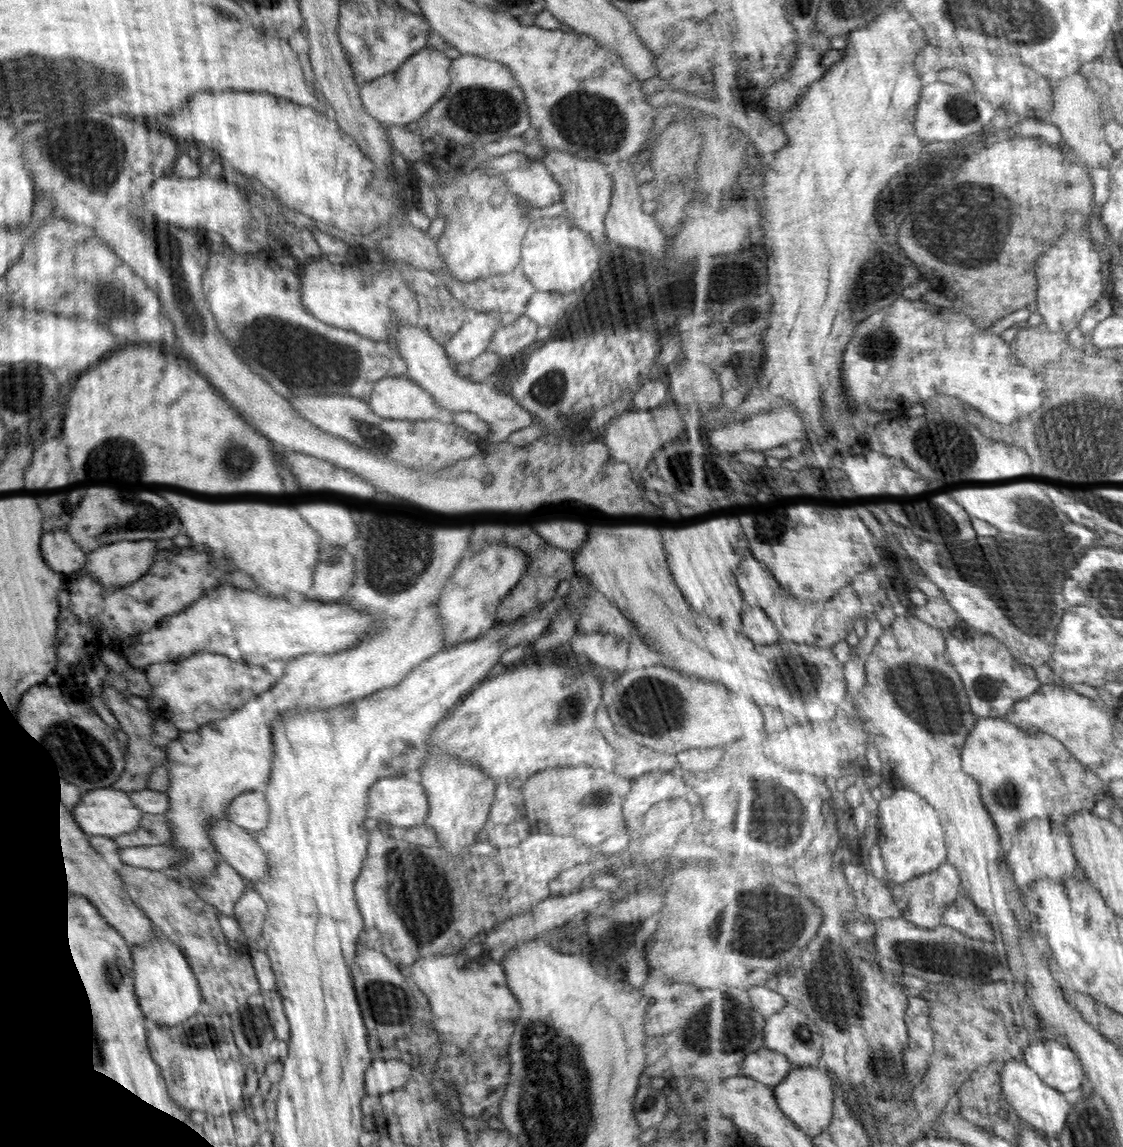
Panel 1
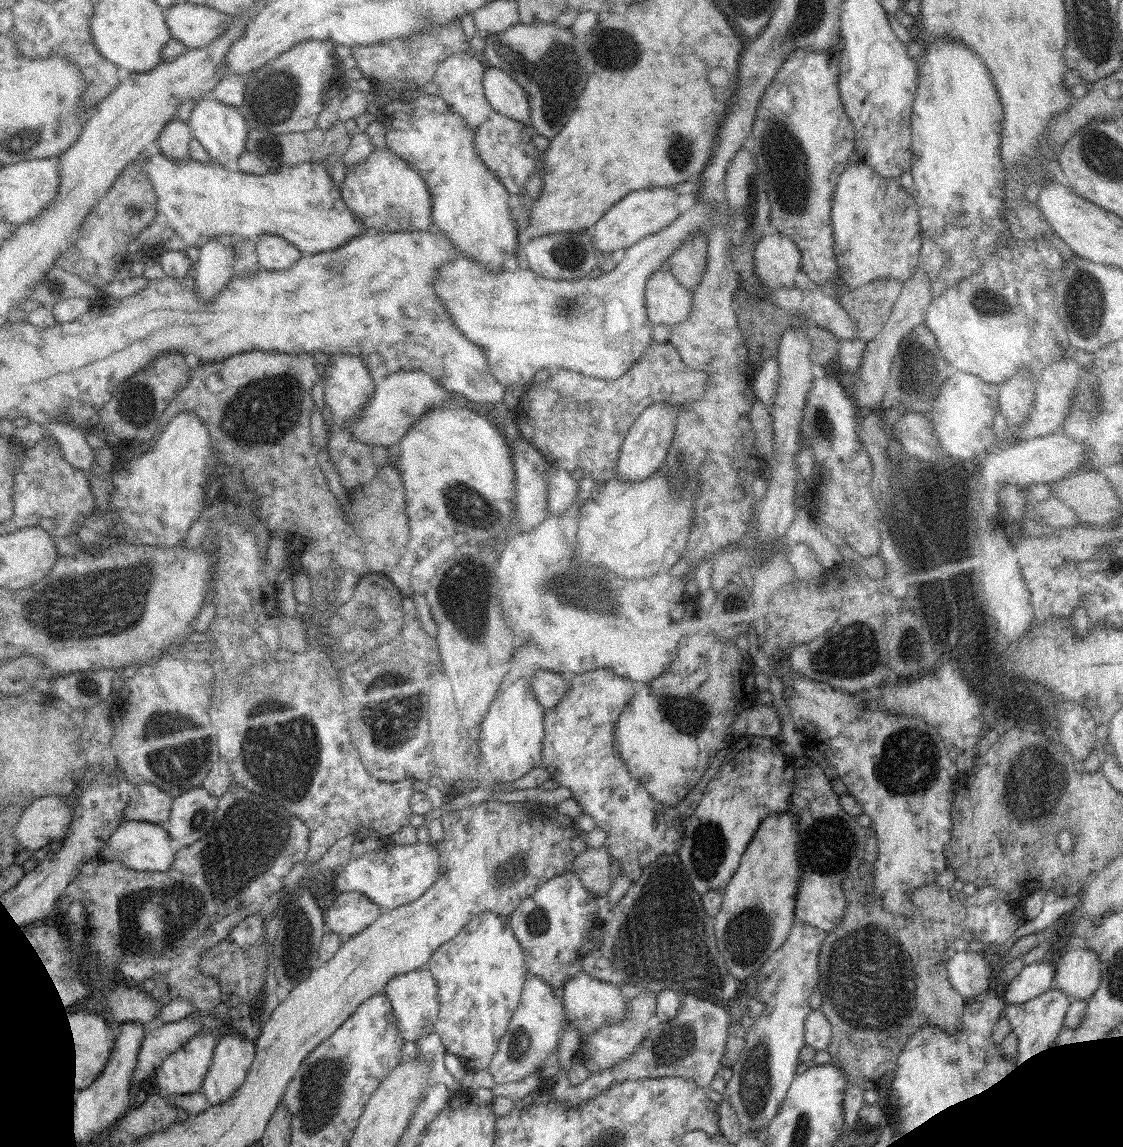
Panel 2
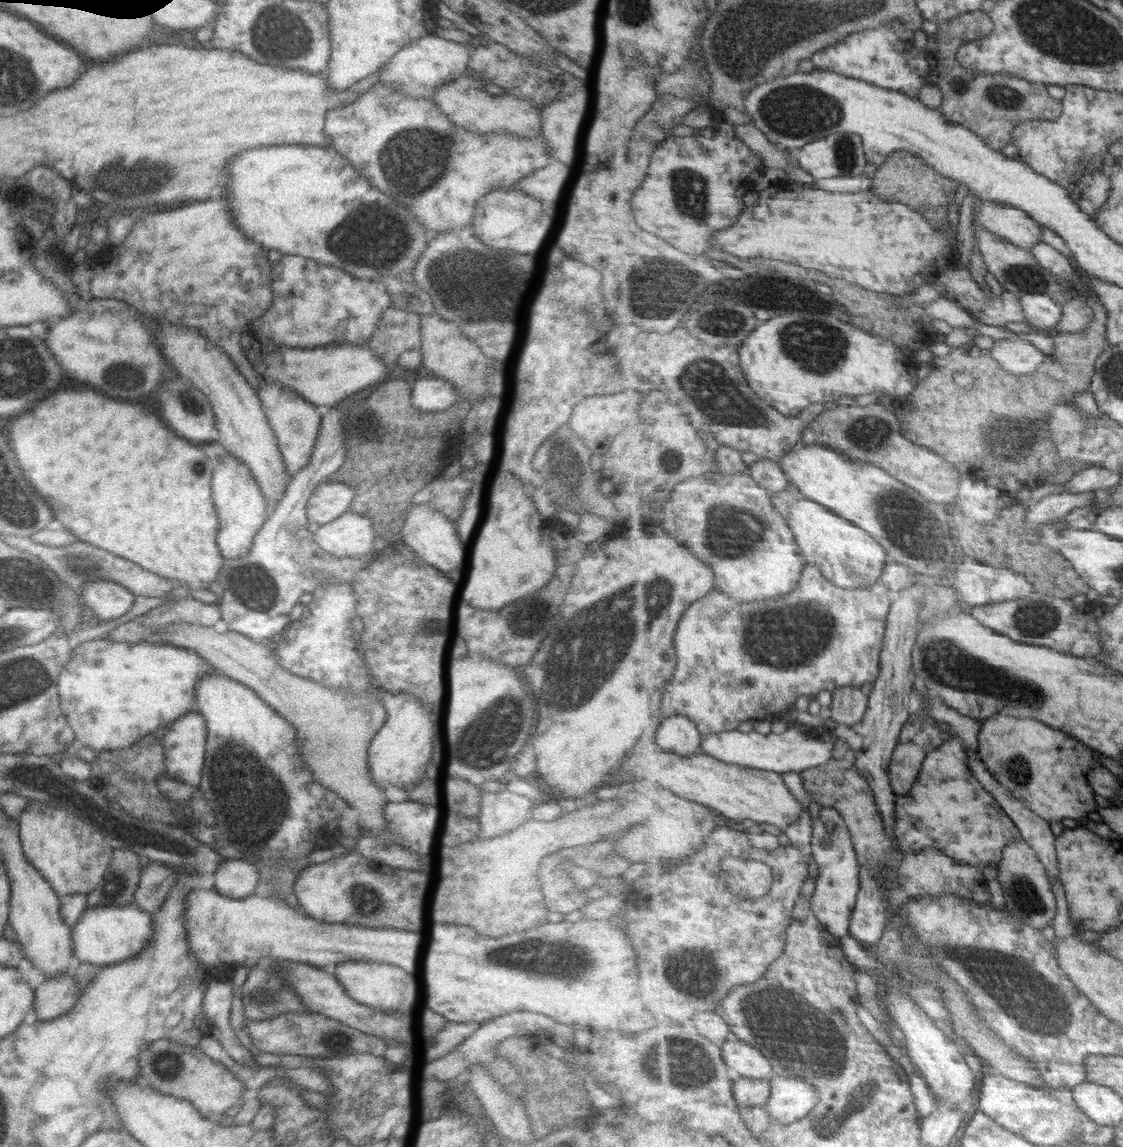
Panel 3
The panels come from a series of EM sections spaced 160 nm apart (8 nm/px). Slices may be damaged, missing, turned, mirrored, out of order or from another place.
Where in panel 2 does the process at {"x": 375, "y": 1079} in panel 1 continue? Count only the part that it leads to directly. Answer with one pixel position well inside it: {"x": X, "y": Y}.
{"x": 72, "y": 440}

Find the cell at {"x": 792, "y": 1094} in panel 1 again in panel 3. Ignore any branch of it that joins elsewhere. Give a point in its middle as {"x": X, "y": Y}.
{"x": 792, "y": 1099}

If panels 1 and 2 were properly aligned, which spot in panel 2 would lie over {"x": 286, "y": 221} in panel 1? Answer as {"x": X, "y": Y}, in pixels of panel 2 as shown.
{"x": 891, "y": 124}

